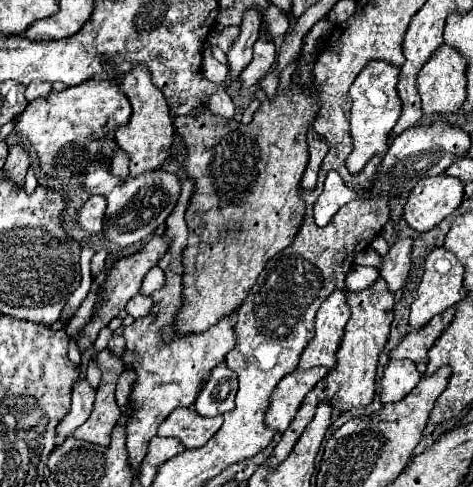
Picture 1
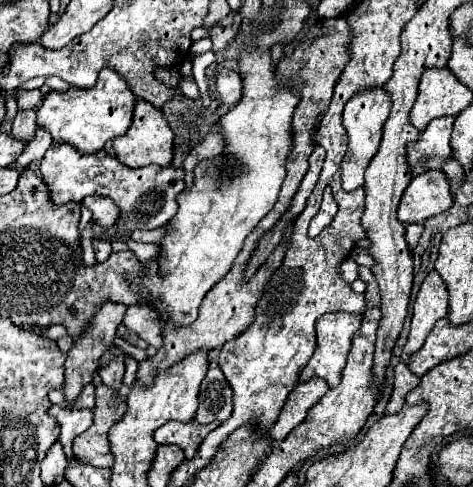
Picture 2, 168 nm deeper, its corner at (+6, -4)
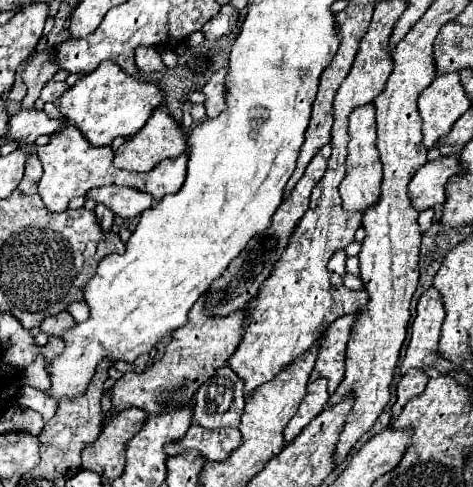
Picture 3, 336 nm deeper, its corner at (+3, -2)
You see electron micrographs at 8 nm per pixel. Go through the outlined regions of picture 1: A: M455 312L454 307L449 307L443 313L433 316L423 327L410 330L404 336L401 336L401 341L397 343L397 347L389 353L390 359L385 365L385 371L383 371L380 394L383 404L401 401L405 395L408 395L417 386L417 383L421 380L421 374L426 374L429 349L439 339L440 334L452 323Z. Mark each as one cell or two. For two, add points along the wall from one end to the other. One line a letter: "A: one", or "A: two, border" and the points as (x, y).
A: two, border (390, 359), (408, 358), (422, 373)

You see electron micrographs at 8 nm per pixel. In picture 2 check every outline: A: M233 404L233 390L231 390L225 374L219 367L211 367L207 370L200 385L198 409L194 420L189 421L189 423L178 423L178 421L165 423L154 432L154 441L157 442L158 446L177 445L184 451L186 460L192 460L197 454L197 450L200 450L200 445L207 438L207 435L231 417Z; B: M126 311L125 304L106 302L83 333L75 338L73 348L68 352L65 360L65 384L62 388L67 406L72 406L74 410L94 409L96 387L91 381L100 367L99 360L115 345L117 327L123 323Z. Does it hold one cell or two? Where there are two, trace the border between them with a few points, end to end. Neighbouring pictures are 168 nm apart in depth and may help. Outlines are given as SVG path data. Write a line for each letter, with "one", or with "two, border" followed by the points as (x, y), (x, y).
A: two, border (194, 420), (202, 424), (212, 421), (220, 423)
B: two, border (91, 383), (89, 382), (80, 391), (77, 400), (72, 406)

